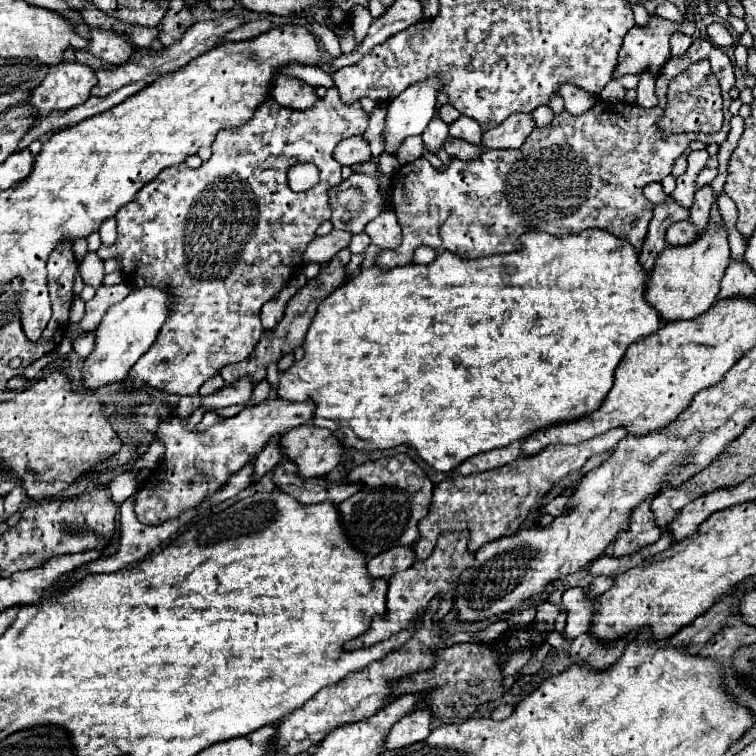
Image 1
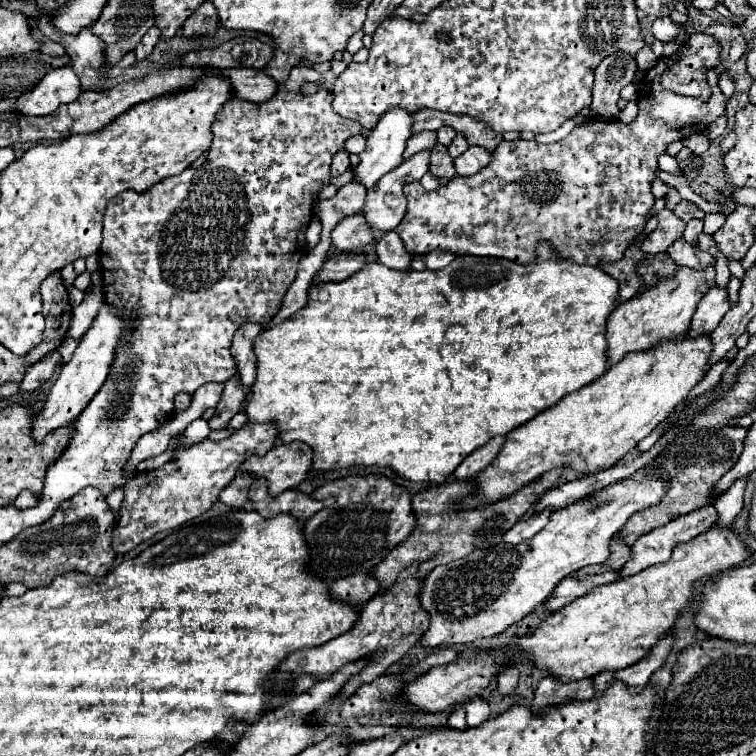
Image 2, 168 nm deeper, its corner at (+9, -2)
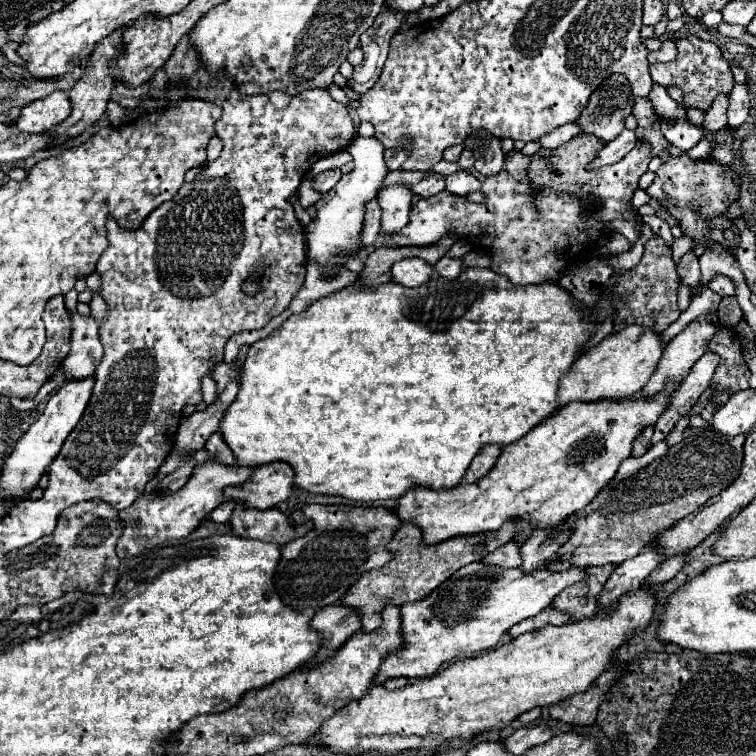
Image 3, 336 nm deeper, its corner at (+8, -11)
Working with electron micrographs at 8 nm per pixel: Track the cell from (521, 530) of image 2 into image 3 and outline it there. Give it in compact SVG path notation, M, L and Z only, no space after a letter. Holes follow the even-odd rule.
M510 540L502 548L494 550L484 558L486 564L498 564L504 568L516 568L522 564L522 554L520 554L520 544L516 540Z

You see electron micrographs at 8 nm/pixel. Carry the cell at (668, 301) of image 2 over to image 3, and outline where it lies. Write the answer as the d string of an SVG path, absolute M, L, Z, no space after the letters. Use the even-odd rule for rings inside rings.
M628 324L622 328L622 332L608 334L598 346L584 352L574 362L572 372L560 380L558 406L574 400L622 400L638 394L654 374L664 350L666 342L662 342L660 334L650 332L650 328L638 328L638 324Z

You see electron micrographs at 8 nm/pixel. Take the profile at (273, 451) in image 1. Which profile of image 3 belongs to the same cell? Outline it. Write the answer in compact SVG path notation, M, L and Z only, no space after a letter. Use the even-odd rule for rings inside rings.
M226 500L226 502L222 502L222 504L210 514L210 520L214 520L214 522L228 522L236 506L238 506L238 502L234 502L234 500Z

